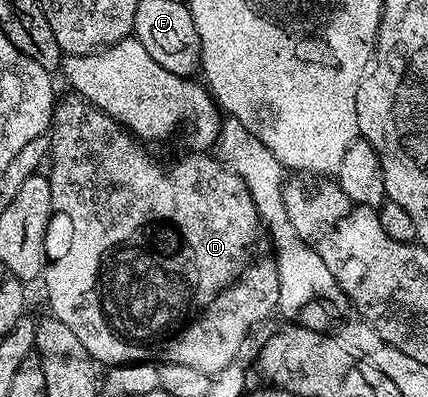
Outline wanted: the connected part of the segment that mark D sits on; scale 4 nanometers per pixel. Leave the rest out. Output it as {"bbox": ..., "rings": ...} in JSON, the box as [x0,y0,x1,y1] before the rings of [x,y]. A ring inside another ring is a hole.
{"bbox":[44,93,280,376],"rings":[[[66,93],[66,96],[59,98],[54,105],[54,118],[52,126],[48,132],[50,137],[50,154],[48,156],[48,178],[52,185],[52,214],[48,221],[48,233],[46,234],[46,266],[44,268],[44,280],[46,279],[46,299],[50,302],[49,314],[58,319],[72,333],[76,333],[76,338],[84,344],[84,349],[94,358],[99,365],[117,365],[120,363],[137,363],[139,361],[157,361],[159,364],[175,363],[176,365],[189,365],[192,369],[200,369],[200,373],[208,376],[219,375],[229,363],[235,362],[239,358],[238,354],[242,351],[242,342],[246,339],[246,334],[253,329],[257,323],[262,323],[270,314],[278,311],[278,298],[280,297],[280,277],[278,276],[278,260],[274,245],[270,237],[266,224],[262,222],[260,213],[248,193],[248,185],[229,167],[225,166],[221,159],[210,153],[194,153],[198,155],[186,155],[179,163],[174,163],[170,168],[161,167],[148,152],[145,151],[143,144],[135,136],[131,135],[122,124],[117,123],[112,117],[105,115],[96,105],[92,105],[83,99],[82,96],[73,93]]]}

